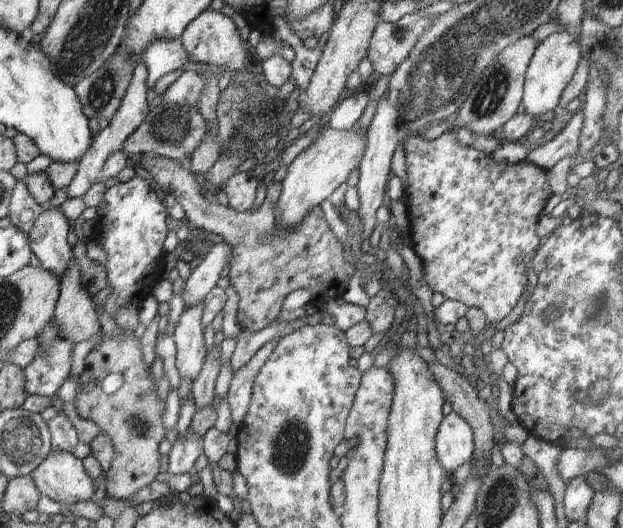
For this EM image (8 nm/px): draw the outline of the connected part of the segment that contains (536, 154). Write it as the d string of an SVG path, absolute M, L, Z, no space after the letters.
M578 110L552 140L543 145L536 144L530 147L526 161L548 171L566 156L580 157L578 144L583 121L583 111Z

